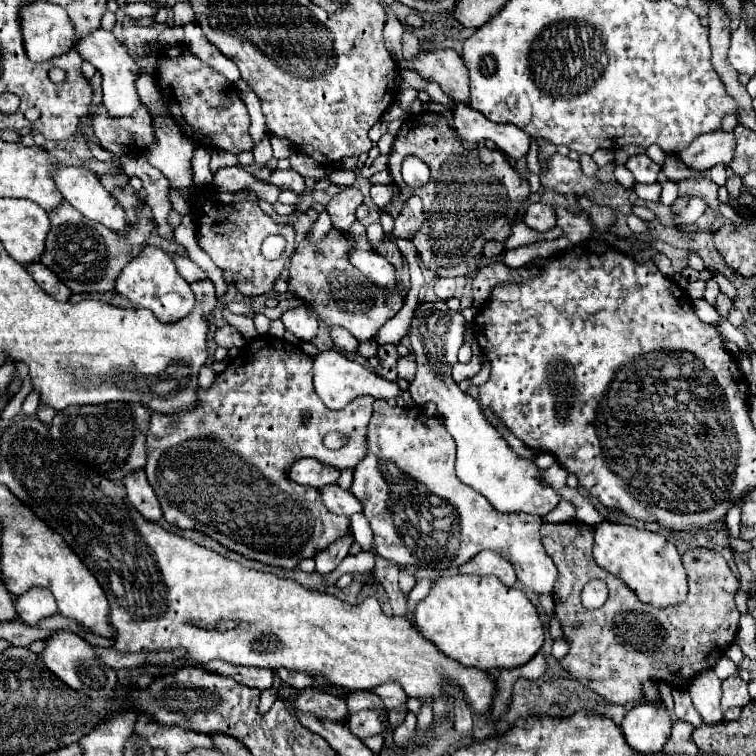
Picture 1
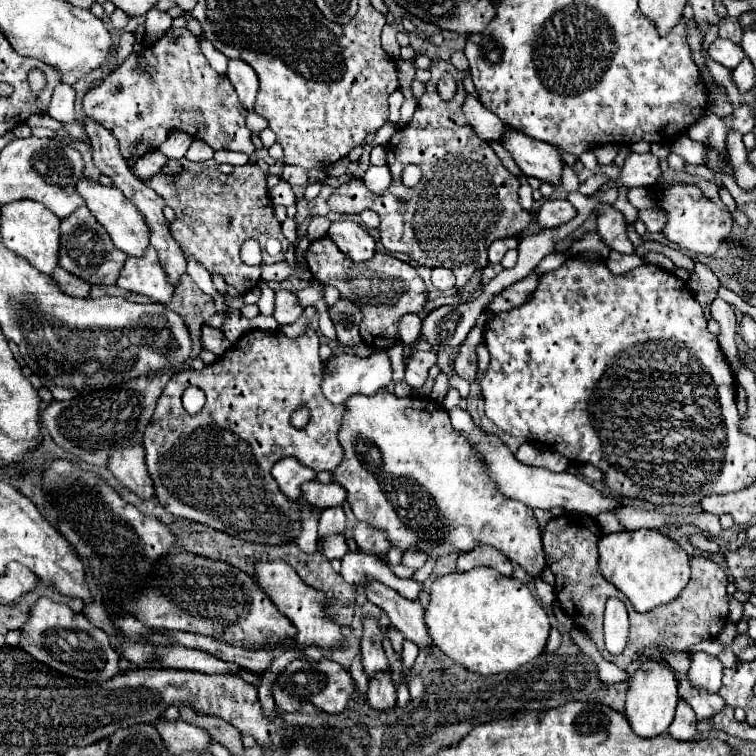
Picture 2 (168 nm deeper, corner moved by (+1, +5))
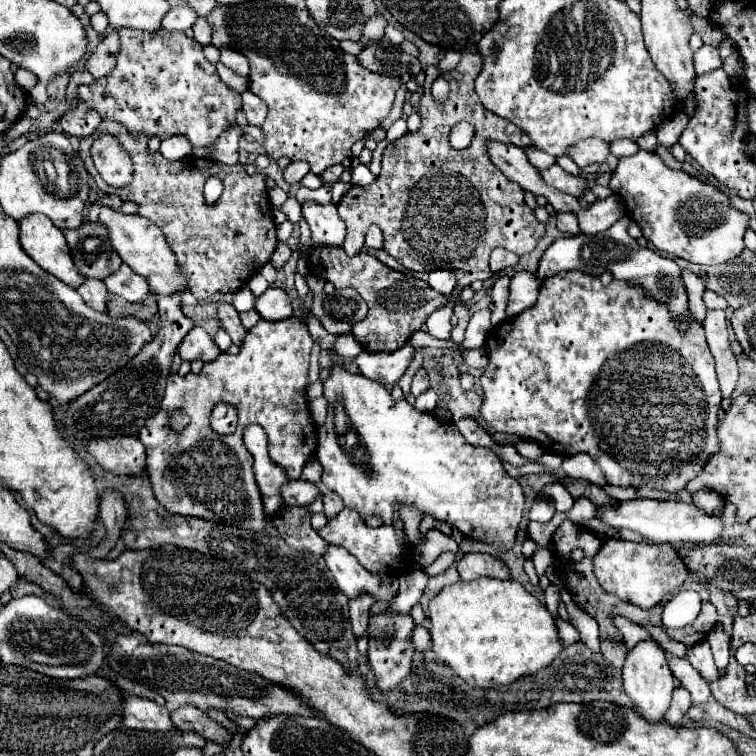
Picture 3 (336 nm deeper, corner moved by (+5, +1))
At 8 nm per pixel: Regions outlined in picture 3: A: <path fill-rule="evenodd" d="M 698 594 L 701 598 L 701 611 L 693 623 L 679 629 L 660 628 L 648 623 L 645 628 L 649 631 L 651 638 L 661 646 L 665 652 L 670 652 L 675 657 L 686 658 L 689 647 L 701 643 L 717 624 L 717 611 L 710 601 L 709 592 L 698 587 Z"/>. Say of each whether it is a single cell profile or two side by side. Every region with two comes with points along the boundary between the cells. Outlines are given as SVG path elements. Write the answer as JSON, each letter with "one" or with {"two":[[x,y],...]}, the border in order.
{"A":{"two":[[665,629],[664,631],[672,639],[679,640],[688,648]]}}

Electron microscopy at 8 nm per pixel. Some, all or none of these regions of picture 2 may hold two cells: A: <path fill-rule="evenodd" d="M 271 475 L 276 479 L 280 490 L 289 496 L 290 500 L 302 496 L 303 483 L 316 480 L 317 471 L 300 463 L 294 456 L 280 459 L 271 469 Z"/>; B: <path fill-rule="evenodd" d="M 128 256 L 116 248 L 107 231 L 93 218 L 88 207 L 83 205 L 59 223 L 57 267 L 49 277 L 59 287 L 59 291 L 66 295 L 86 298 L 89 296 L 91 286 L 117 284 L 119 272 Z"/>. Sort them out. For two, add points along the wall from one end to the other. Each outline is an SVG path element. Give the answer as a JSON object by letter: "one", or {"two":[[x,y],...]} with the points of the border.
{"A":"one","B":{"two":[[57,267],[59,266],[81,278],[90,286]]}}

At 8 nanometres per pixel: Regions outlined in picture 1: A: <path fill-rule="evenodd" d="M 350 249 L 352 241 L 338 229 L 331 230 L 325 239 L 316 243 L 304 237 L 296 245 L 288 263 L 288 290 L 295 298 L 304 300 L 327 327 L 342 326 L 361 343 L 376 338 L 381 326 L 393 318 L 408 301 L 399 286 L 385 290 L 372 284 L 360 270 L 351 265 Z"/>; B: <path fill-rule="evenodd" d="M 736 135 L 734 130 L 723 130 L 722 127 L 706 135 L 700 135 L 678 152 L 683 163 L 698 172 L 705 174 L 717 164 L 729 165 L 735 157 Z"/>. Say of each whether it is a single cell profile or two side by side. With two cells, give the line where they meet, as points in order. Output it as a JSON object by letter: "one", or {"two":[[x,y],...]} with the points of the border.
{"A":"one","B":"one"}

